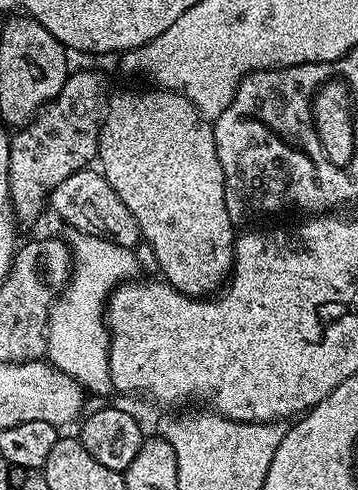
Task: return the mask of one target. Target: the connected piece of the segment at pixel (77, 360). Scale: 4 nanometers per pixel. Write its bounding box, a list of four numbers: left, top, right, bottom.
[46,231,140,396]

